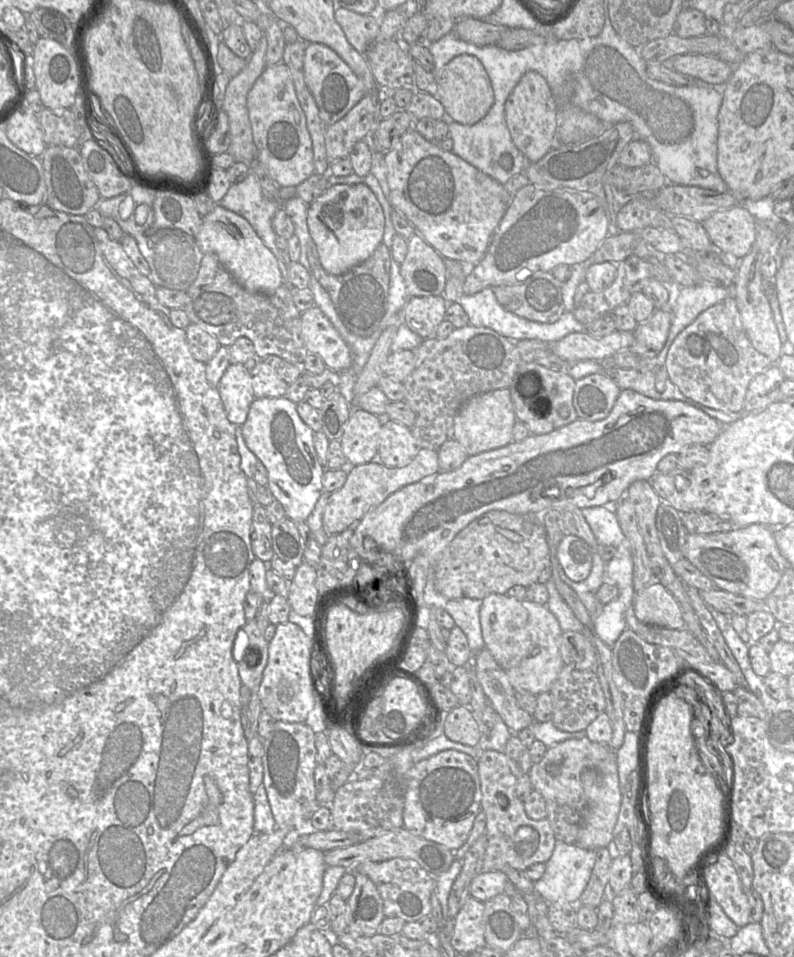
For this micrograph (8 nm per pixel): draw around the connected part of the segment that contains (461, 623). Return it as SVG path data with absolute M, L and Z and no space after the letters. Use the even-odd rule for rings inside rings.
M460 598L453 600L446 600L443 602L442 607L451 615L457 627L459 627L463 633L466 635L469 647L472 651L472 661L473 656L485 647L484 640L482 636L481 624L480 624L480 608L483 599L471 599L471 598Z

